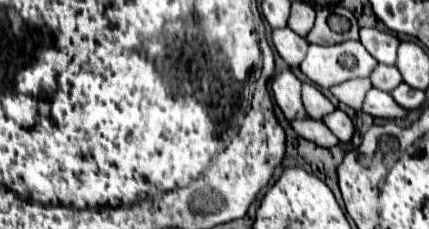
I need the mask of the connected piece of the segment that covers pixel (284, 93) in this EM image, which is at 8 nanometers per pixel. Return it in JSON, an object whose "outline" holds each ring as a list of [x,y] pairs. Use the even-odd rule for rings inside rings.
{"outline":[[[289,69],[281,71],[273,79],[271,87],[273,87],[277,105],[281,107],[281,111],[289,121],[307,117],[307,111],[303,109],[303,101],[301,101],[301,81]]]}

